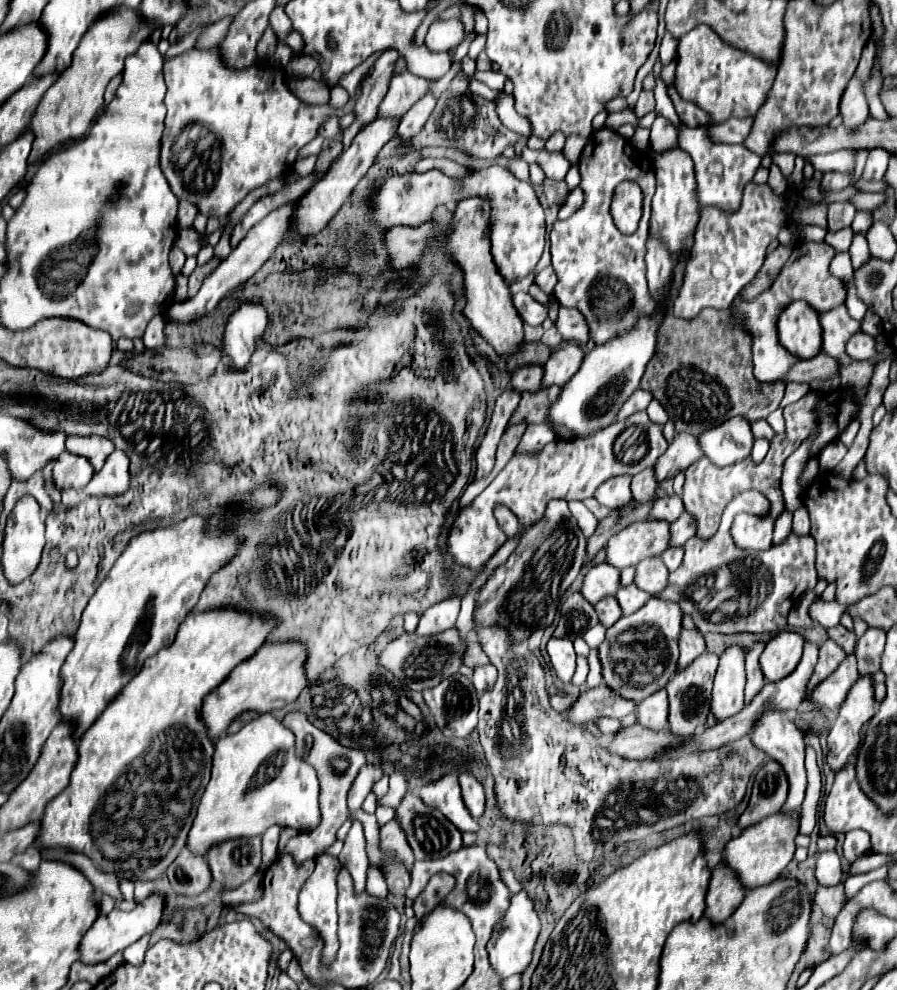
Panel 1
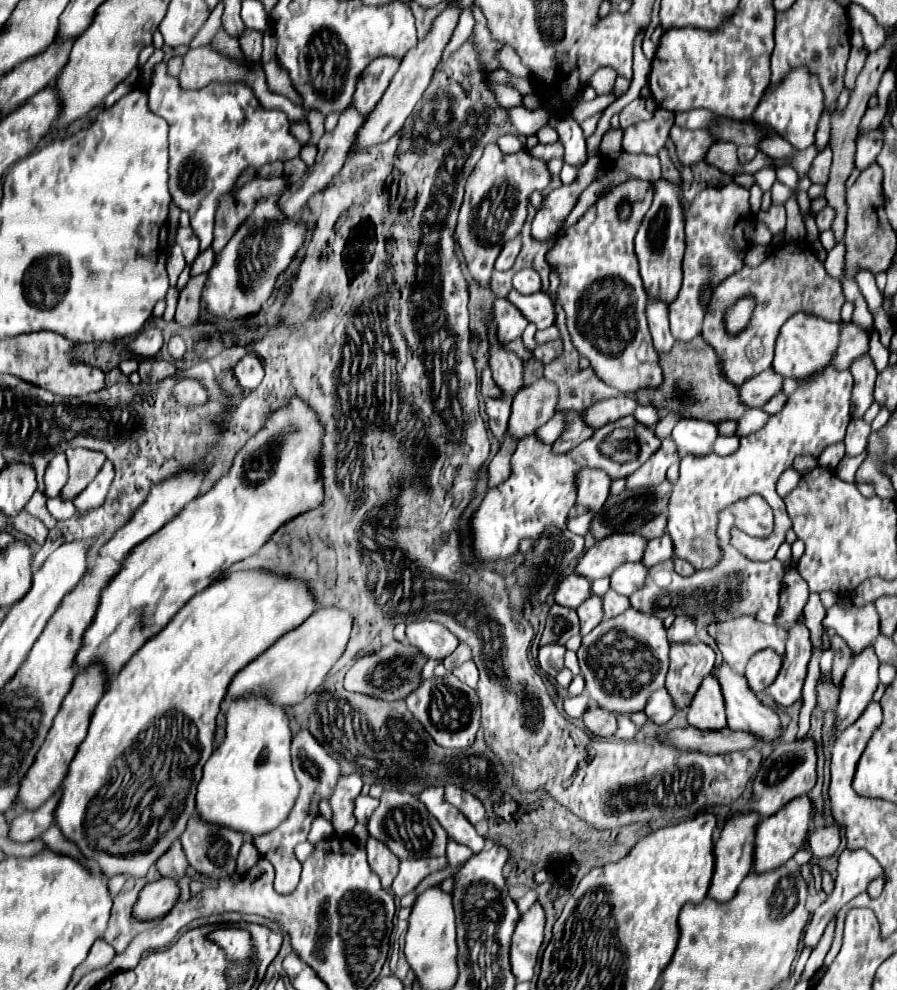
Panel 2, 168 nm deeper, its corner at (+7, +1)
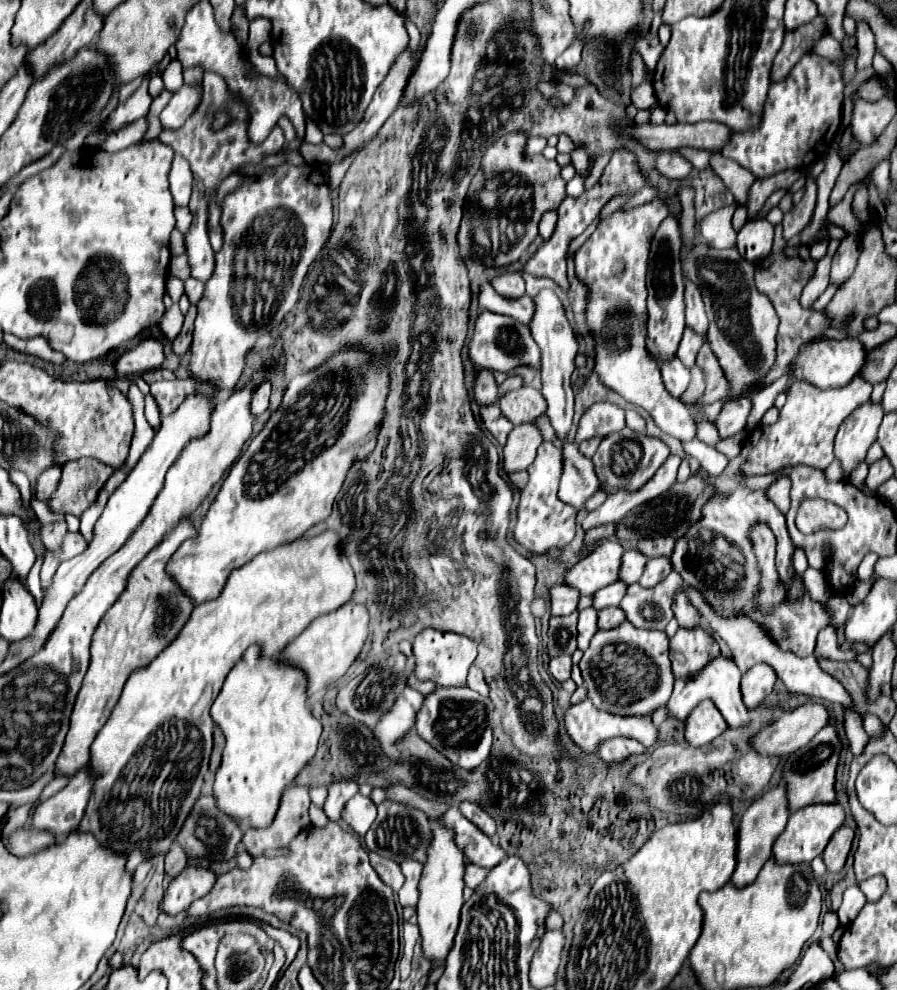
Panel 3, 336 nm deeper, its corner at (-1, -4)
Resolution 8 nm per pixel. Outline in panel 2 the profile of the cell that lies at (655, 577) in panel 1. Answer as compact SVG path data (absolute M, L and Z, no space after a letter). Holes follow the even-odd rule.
M625 563L617 567L611 573L611 589L617 591L619 595L631 595L631 591L637 591L643 587L643 579L647 575L647 569L641 563Z

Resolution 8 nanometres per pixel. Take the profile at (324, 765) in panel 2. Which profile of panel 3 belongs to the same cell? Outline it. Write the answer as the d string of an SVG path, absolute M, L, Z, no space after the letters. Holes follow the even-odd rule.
M301 784L289 786L283 792L281 806L279 806L279 812L277 812L273 824L267 828L261 828L261 830L249 828L245 832L243 844L251 856L263 856L265 850L285 848L291 840L295 840L295 836L303 828L311 826L309 790L311 790L309 786L301 786Z

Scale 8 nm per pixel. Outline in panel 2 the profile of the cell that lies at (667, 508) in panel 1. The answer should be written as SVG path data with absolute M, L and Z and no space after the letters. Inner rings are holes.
M655 517L653 521L649 521L649 523L645 523L643 527L641 527L641 535L645 537L645 539L655 539L655 537L661 537L663 533L665 533L665 527L667 527L667 517ZM645 525L649 525L649 527L645 527Z

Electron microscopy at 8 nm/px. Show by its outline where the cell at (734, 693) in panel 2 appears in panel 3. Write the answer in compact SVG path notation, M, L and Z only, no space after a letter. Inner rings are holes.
M719 656L715 658L711 664L707 664L697 676L689 678L689 680L681 680L677 678L675 680L675 688L673 688L673 694L667 702L667 710L669 710L669 718L677 718L677 720L685 720L693 708L705 700L705 698L711 698L715 702L715 706L719 708L719 712L723 714L725 722L729 724L729 728L741 728L745 724L749 724L751 720L751 710L743 704L743 694L741 694L741 672L737 668L737 664L731 660L731 658L725 658L725 656Z

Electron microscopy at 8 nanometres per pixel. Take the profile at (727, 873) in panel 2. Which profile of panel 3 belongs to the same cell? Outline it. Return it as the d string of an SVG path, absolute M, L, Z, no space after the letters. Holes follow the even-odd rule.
M785 788L769 790L767 794L757 798L747 808L747 812L743 814L739 828L737 828L737 866L735 866L735 872L731 876L731 884L735 888L745 888L757 878L763 864L771 858L771 846L773 846L775 838L783 832L787 818L789 818L789 810L787 810Z

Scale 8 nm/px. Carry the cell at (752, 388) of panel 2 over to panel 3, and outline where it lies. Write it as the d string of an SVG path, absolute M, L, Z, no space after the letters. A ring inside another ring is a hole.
M743 396L739 400L725 402L721 414L715 420L721 438L733 436L733 434L745 430L749 414L751 414L751 398L749 396Z

